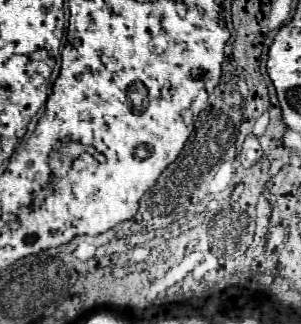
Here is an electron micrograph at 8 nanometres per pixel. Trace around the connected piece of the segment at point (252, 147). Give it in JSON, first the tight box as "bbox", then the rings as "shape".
{"bbox":[238,135,262,167],"shape":[[[254,135],[246,137],[246,141],[244,141],[244,145],[242,145],[242,151],[240,151],[240,155],[238,155],[238,161],[242,163],[242,167],[252,167],[252,165],[256,165],[256,163],[260,161],[260,157],[262,157],[262,147],[260,147],[258,139],[256,139]]]}

